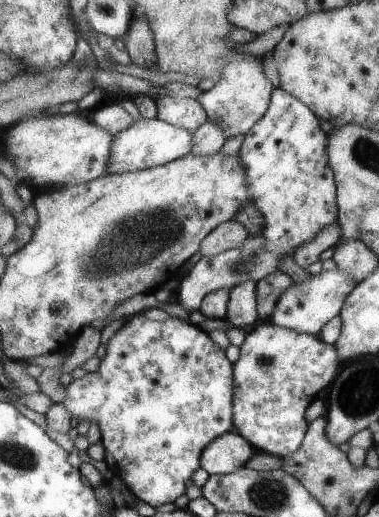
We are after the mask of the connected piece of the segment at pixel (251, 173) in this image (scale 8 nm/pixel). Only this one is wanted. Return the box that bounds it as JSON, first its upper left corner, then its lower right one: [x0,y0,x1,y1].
[176,87,339,316]

